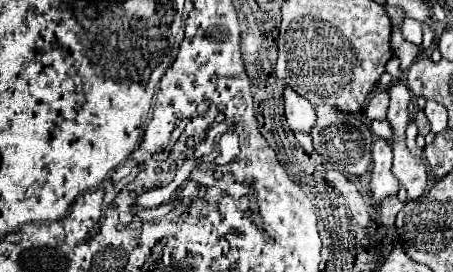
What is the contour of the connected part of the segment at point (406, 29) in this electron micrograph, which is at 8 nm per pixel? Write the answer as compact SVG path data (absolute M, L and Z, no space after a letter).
M406 17L402 25L403 38L415 45L420 45L423 41L421 22L413 18Z

